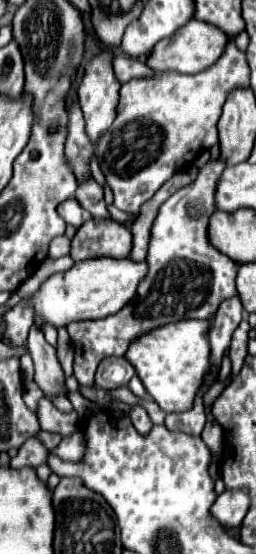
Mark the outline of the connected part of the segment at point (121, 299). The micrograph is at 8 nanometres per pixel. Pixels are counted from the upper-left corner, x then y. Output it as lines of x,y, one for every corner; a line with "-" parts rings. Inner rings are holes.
93,258
73,264
67,272
51,274
39,290
31,298
33,308
33,326
43,328
43,324
51,324
55,328
67,326
69,322
79,320
99,320
109,314
121,310
137,290
139,280
147,274
145,262
133,262
129,258

